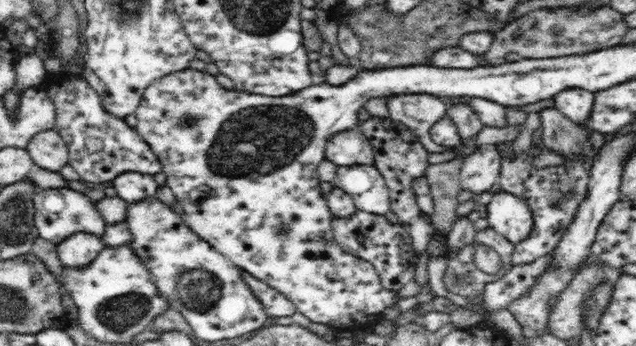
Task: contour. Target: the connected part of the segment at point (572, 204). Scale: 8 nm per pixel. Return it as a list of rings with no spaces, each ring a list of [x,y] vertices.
[[[501,142],[495,146],[502,155],[498,181],[502,191],[522,197],[530,207],[533,216],[531,235],[525,241],[514,245],[512,257],[513,266],[529,264],[552,253],[559,245],[559,241],[563,239],[563,235],[567,233],[578,205],[587,196],[587,186],[590,180],[589,164],[586,160],[576,158],[563,165],[535,168],[531,164],[531,158],[541,153],[539,148],[531,147],[526,153],[511,160],[507,157],[511,151],[509,149],[511,142]]]

